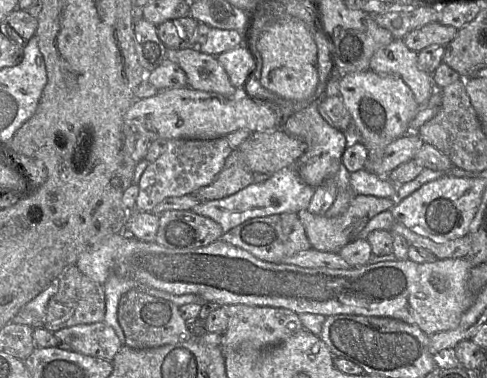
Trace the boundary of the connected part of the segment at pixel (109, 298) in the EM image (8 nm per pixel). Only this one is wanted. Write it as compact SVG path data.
M115 274L110 276L108 280L102 285L105 293L105 316L104 316L104 322L111 326L114 331L116 332L116 335L118 336L120 342L122 345L125 344L125 335L124 332L118 322L118 305L120 298L128 291L133 289L141 289L142 287L149 287L149 286L141 286L136 281L130 279L130 278L123 278L123 277L117 277Z

